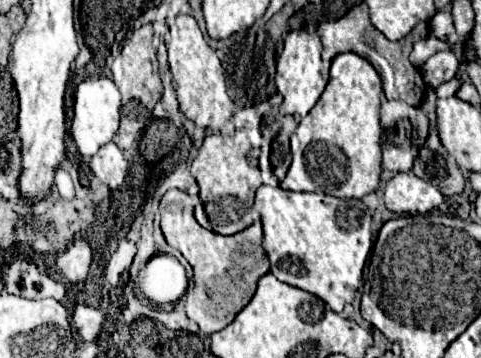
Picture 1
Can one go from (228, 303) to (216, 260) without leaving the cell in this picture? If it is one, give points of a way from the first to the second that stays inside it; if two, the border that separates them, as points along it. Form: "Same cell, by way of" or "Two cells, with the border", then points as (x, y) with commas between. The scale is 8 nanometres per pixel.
Same cell, by way of (222, 282)

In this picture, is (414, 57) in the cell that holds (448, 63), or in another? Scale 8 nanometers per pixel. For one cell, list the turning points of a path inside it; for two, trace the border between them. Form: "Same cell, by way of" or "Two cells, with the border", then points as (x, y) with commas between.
Two cells, with the border (421, 69), (425, 65), (425, 62), (427, 62), (427, 60), (437, 52), (443, 50), (451, 50), (454, 53), (457, 52)

